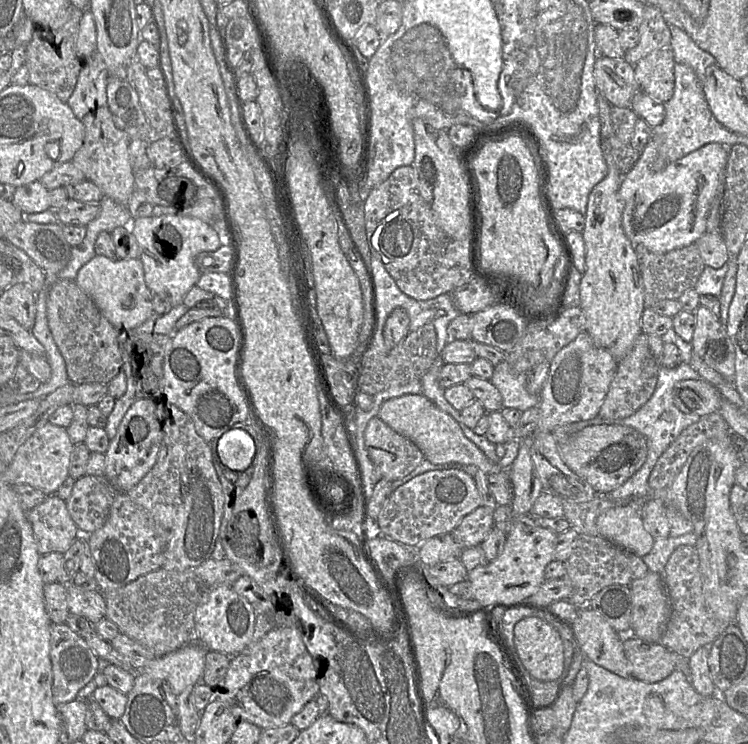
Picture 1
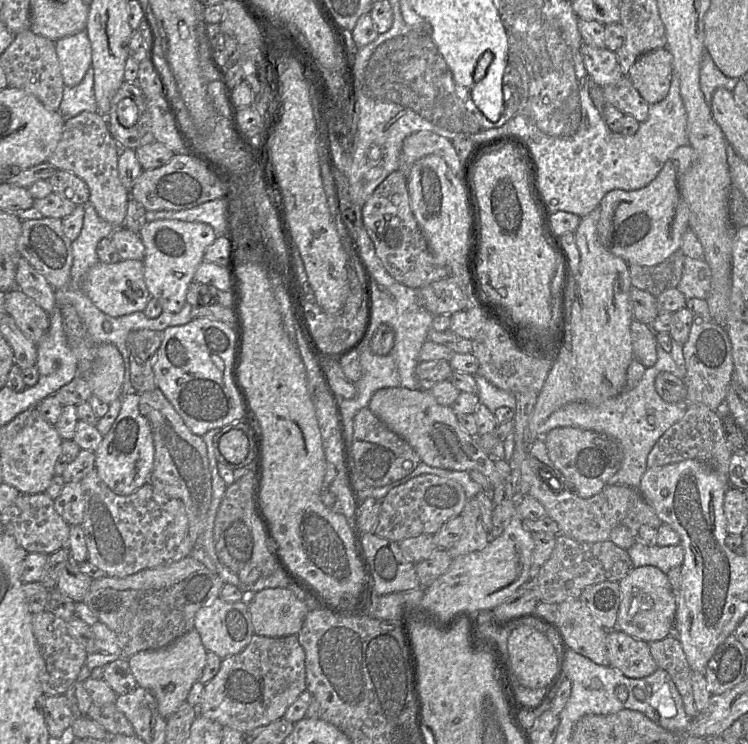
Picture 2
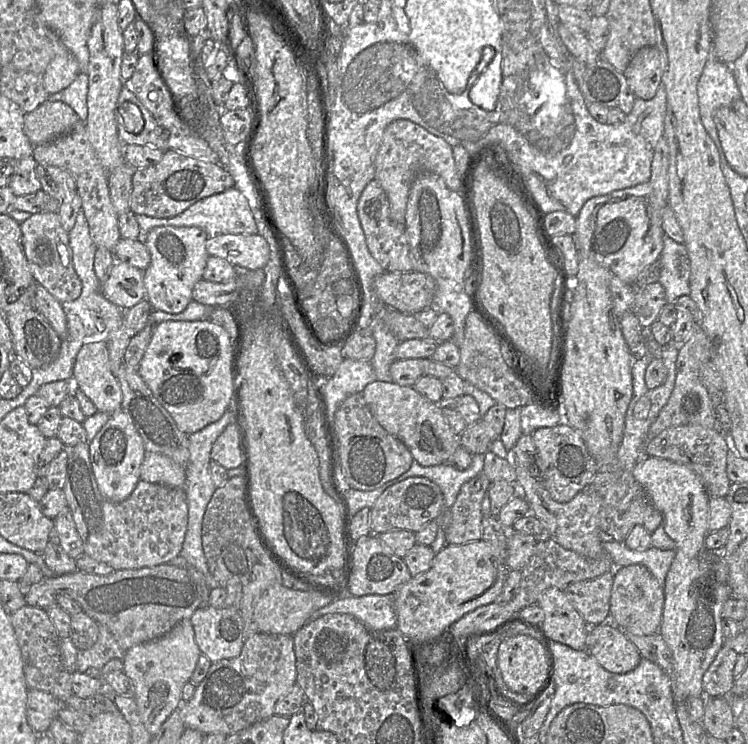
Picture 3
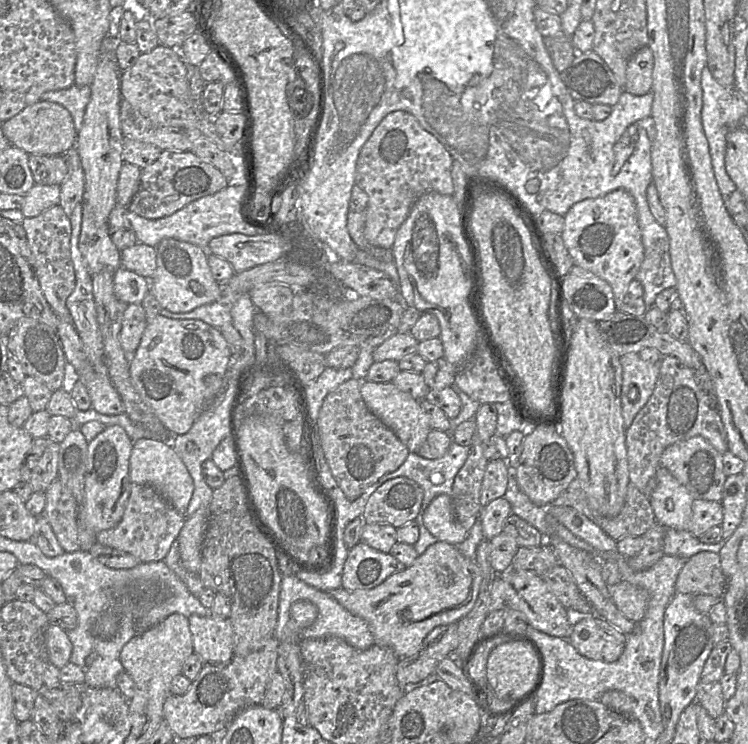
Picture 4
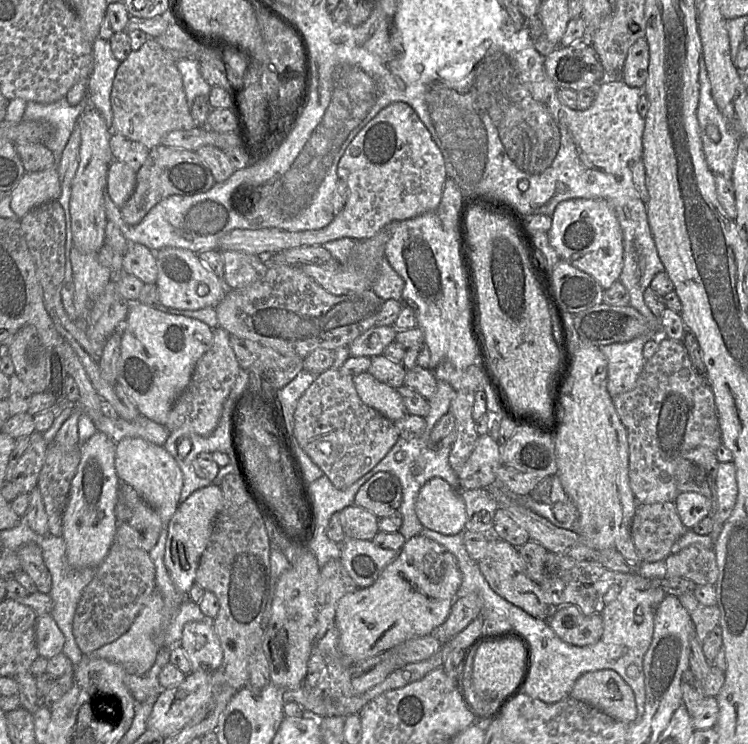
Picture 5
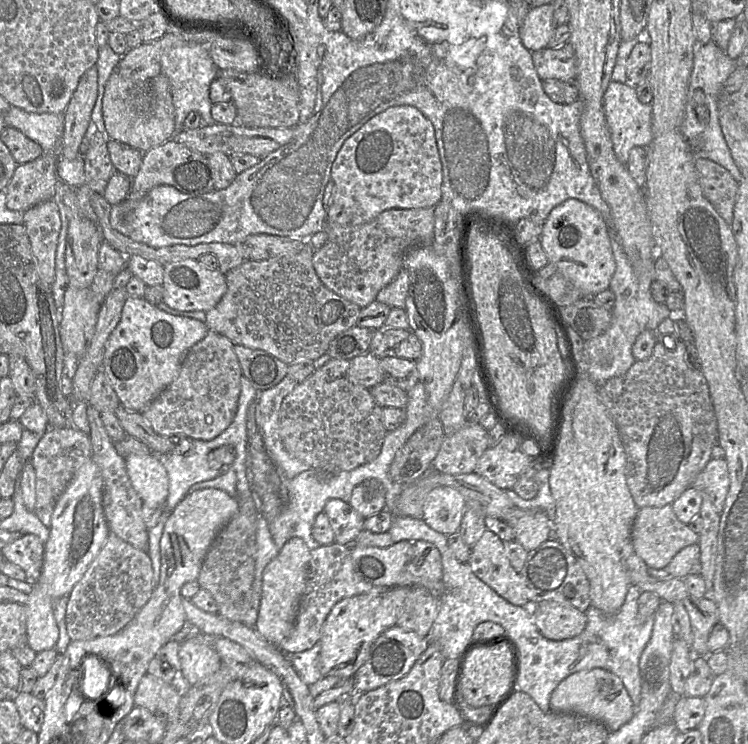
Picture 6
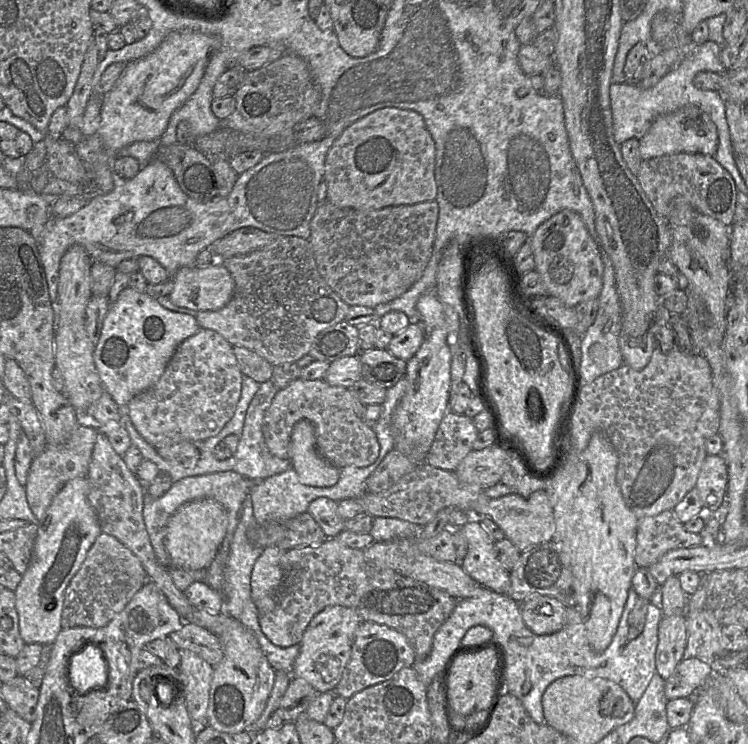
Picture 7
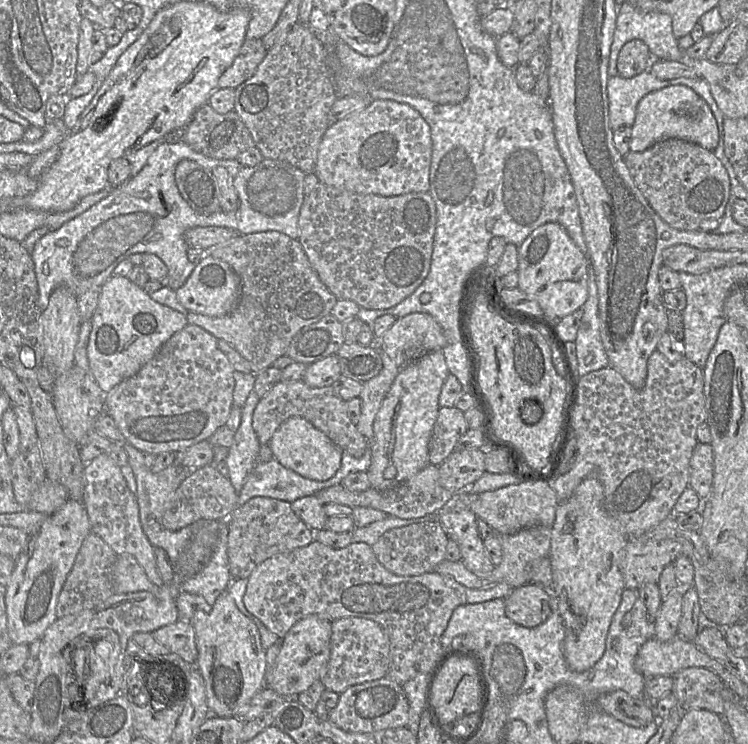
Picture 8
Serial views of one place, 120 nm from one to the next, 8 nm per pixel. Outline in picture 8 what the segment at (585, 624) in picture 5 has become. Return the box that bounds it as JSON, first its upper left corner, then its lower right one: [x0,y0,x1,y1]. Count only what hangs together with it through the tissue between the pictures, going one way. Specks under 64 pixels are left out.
[504,584,551,628]

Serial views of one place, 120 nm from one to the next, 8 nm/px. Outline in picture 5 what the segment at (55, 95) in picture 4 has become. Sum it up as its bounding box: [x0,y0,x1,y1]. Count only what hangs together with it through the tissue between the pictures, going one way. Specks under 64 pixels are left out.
[23,97,89,168]

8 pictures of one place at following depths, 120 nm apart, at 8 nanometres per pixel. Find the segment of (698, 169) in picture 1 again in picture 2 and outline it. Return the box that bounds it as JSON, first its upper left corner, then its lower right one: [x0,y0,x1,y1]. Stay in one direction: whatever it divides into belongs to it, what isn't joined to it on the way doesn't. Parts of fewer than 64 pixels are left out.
[597,145,695,265]

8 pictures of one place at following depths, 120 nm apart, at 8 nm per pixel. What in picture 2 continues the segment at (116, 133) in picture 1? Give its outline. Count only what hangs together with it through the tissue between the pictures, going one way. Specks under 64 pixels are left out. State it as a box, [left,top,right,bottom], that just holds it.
[46,112,131,229]

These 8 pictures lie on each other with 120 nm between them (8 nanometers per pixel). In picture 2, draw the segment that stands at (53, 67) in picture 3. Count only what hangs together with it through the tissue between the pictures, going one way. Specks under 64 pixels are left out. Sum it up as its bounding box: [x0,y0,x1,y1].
[55,29,92,86]

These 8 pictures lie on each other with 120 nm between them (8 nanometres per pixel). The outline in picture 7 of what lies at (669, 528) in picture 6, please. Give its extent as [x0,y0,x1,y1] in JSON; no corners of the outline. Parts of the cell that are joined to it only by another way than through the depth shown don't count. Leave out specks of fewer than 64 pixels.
[635,510,703,568]

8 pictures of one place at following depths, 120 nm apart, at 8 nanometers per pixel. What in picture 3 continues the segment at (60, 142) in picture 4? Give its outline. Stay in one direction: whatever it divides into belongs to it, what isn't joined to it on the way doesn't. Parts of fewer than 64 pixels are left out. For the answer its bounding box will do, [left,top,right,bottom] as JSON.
[23,99,79,147]

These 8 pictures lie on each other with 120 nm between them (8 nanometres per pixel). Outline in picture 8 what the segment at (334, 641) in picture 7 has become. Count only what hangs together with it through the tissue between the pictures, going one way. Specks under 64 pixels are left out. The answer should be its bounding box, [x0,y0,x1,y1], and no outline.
[265,615,331,698]

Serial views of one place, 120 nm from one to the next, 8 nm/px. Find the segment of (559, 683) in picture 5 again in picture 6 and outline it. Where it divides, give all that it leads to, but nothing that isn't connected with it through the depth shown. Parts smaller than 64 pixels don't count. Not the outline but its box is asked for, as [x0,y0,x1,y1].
[387,516,655,712]

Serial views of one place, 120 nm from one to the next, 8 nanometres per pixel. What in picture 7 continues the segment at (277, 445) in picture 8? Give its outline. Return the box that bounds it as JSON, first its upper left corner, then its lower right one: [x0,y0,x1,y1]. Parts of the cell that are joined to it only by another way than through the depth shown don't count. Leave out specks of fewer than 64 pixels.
[289,419,340,487]

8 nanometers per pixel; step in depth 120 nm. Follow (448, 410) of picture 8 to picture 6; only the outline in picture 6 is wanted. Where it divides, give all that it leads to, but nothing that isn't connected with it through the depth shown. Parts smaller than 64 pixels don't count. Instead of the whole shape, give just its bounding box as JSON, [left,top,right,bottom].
[431,421,489,475]

